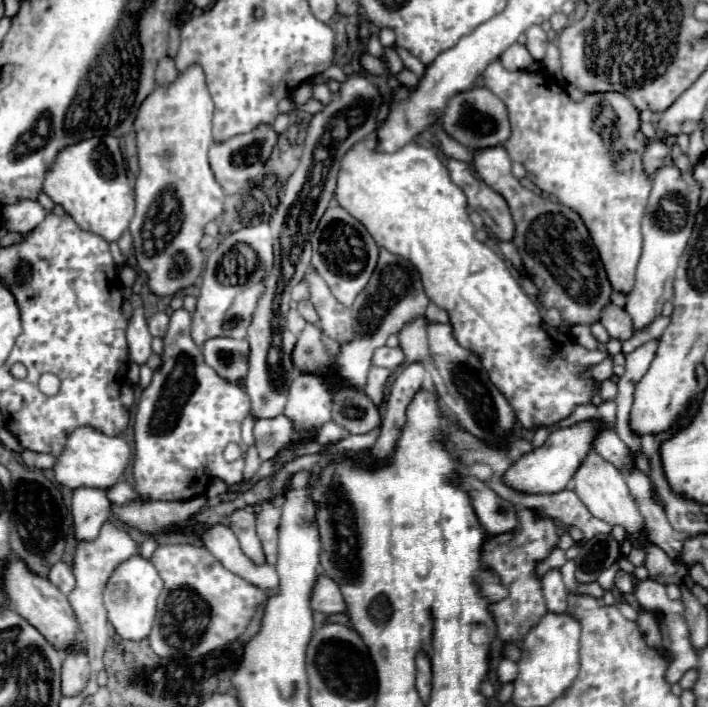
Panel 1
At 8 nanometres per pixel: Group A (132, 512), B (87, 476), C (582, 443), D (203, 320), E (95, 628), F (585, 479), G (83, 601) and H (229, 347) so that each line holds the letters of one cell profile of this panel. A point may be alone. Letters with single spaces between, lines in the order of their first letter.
A
B
C
D
E G
F
H

